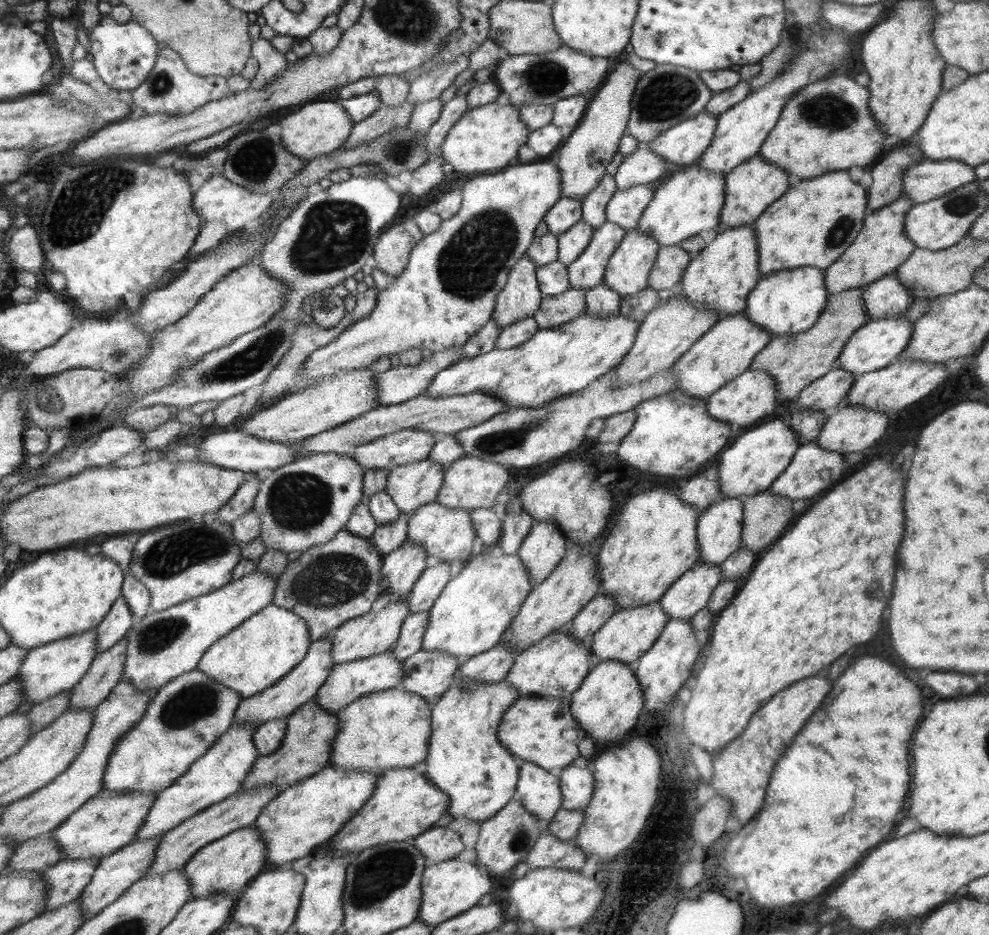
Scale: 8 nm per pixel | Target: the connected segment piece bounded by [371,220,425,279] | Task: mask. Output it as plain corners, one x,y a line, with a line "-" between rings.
412,220
383,232
375,242
371,262
390,278
405,270
411,250
425,234

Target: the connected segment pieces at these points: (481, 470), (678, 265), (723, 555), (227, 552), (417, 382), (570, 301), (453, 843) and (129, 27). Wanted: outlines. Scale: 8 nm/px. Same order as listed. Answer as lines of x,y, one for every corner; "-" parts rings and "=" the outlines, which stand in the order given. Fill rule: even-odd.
463,456
445,467
443,474
443,485
435,498
436,502
441,502
448,508
458,508
464,510
472,509
492,509
494,499
508,482
508,470
497,462
488,462
473,456
=
679,245
660,247
647,286
658,291
670,289
674,284
678,284
692,256
693,254
=
723,498
720,503
710,505
700,512
697,522
697,541
701,562
723,563
728,556
742,547
743,501
742,498
=
213,515
211,522
208,517
193,517
176,522
174,528
162,528
156,532
148,532
140,537
135,544
134,540
126,538
126,536
105,539
100,544
101,554
117,562
118,566
126,571
129,570
134,578
144,583
149,590
151,611
166,610
170,606
222,588
231,581
234,567
241,559
241,547
235,541
232,527
232,524
222,522
216,515
=
450,346
433,352
418,365
401,365
386,372
377,373
377,398
379,404
388,406
406,402
424,392
439,370
444,370
463,358
463,346
=
570,286
568,290
541,298
539,309
533,314
539,328
556,328
574,320
585,312
585,292
=
431,827
414,838
412,844
426,859
426,866
458,857
464,850
460,834
448,827
=
100,14
98,21
98,26
87,31
90,40
90,59
96,67
99,78
117,91
133,91
145,82
154,68
159,51
157,40
136,21
119,23
110,14

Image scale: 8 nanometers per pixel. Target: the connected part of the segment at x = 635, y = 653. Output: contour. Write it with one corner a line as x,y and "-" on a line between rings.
659,600
644,606
618,608
615,614
592,637
590,651
601,661
618,660
634,666
642,654
646,653
662,635
668,620
668,615

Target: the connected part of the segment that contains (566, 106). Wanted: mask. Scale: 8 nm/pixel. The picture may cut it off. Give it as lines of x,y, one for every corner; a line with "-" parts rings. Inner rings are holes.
574,95
562,98
553,104
555,109
551,123
560,128
564,140
569,139
572,131
584,118
589,99
590,95

